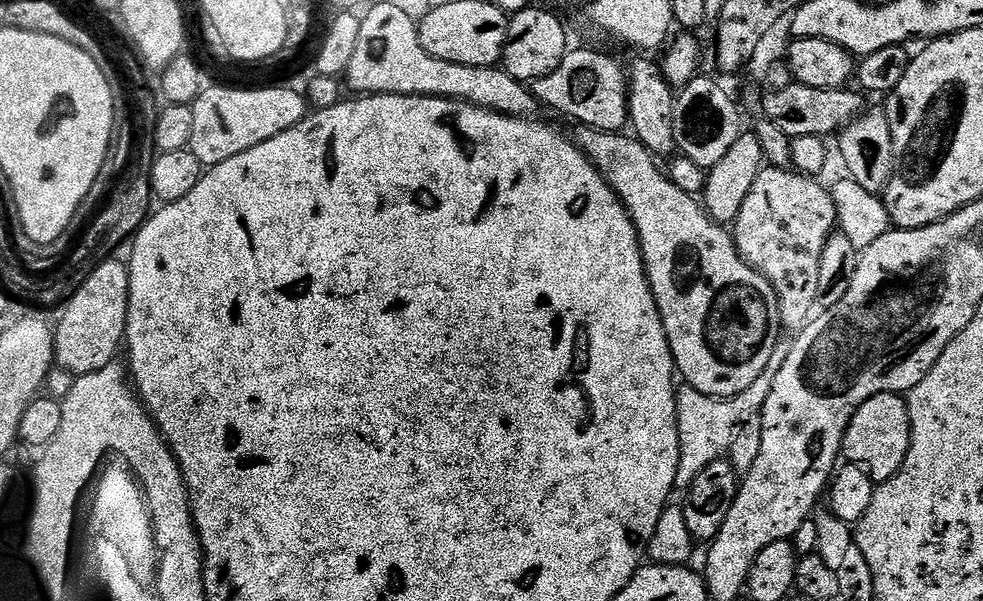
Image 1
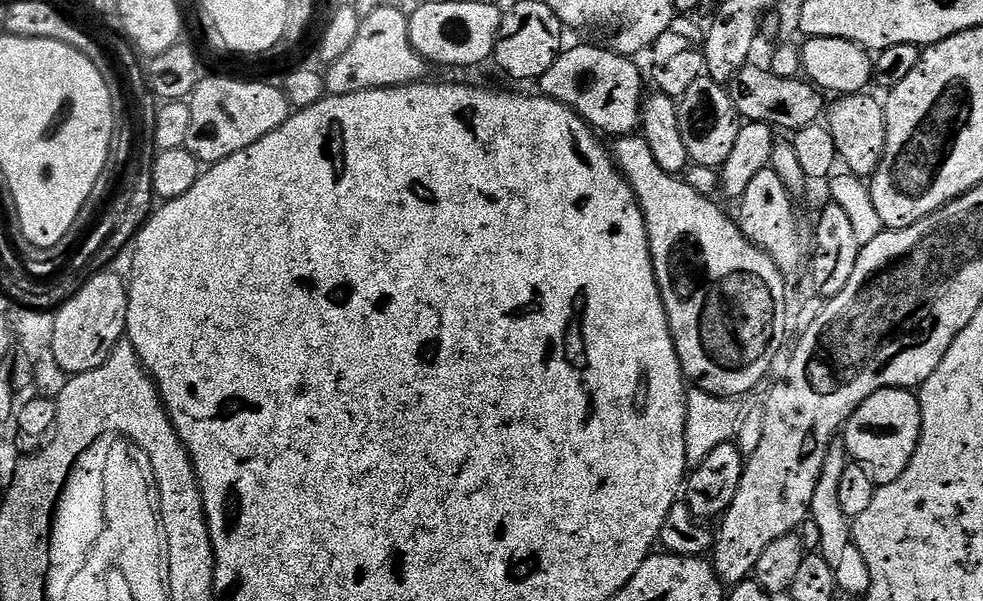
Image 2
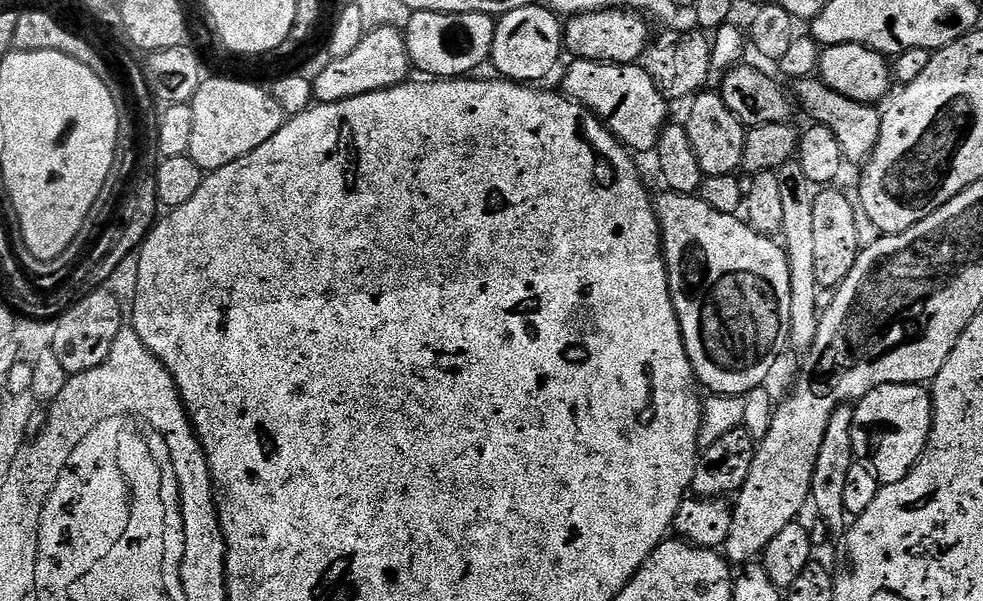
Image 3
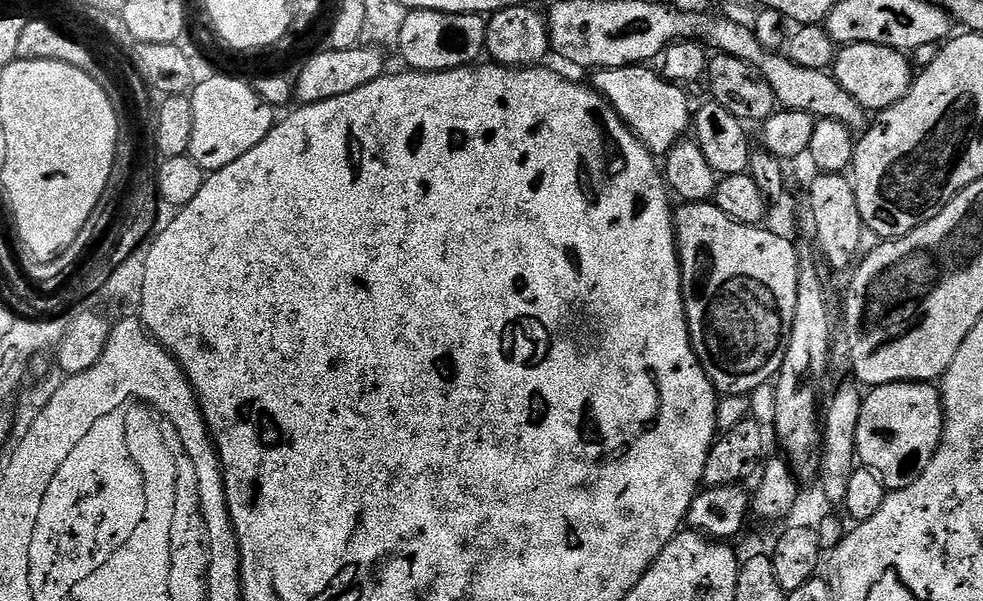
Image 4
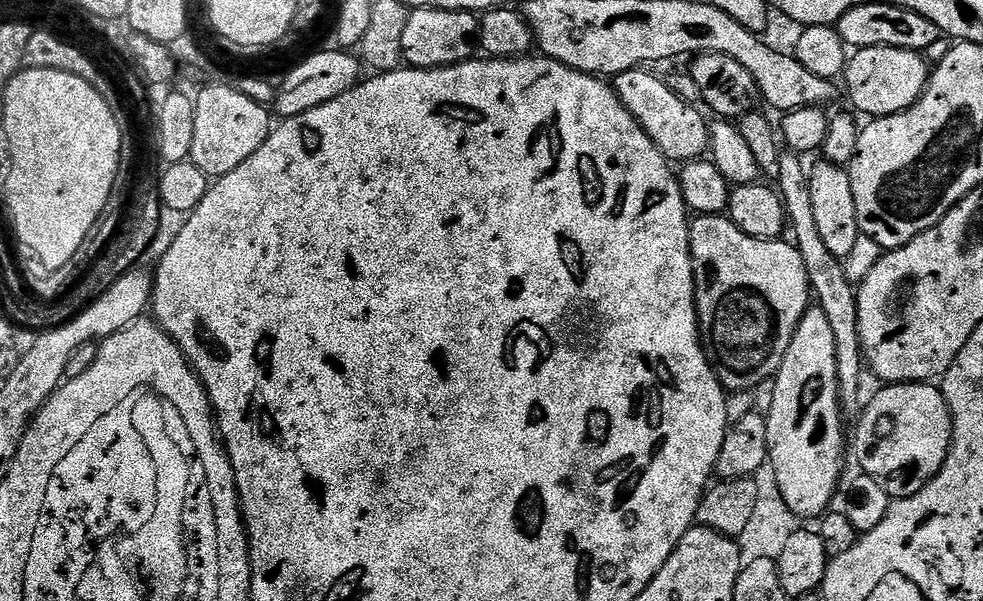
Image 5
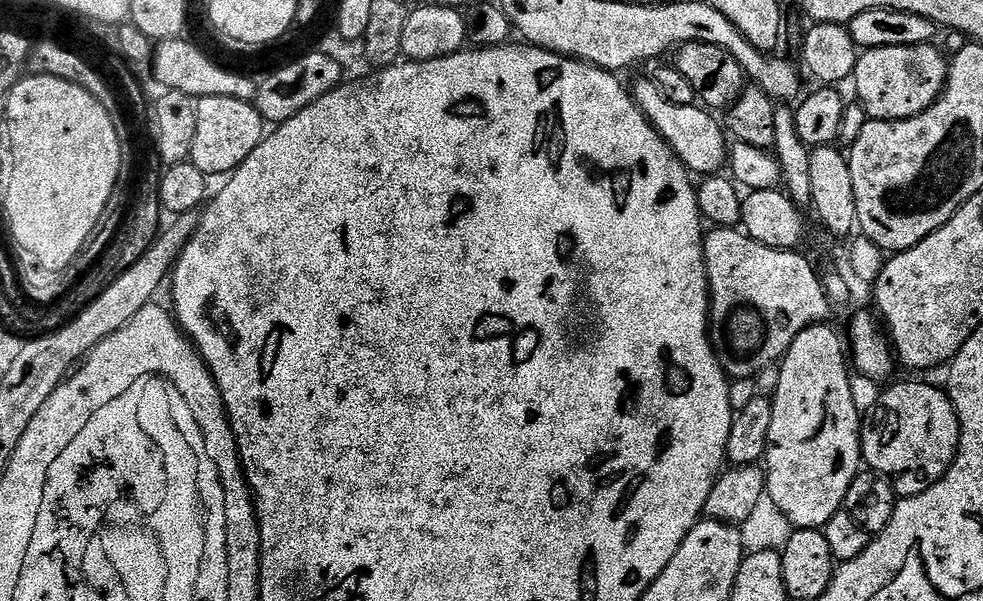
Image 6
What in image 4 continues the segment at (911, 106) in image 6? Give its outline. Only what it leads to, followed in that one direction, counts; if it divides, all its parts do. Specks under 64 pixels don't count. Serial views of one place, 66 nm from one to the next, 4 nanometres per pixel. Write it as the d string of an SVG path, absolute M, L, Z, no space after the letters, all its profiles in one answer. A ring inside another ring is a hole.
M850 44L837 51L834 75L842 90L854 98L861 109L879 114L903 99L912 89L914 71L908 65L909 57L894 48L882 48L877 44Z

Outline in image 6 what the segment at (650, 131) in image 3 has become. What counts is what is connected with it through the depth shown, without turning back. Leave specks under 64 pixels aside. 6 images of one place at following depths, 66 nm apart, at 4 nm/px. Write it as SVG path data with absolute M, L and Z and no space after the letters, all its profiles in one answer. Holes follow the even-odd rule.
M650 78L637 82L636 88L634 87L634 99L637 106L646 114L648 121L656 127L658 134L672 147L676 157L687 166L689 173L700 178L715 176L727 165L730 144L726 139L721 121L719 124L712 117L715 115L711 111L696 104L678 106L670 102L661 94L660 87Z

